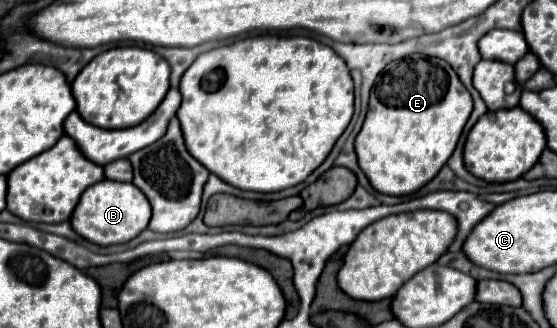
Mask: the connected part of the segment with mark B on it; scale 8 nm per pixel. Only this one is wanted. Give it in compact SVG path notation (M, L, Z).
M101 180L83 192L71 216L71 226L85 240L99 246L111 246L133 240L147 228L149 218L151 218L151 206L147 202L147 196L135 184Z

